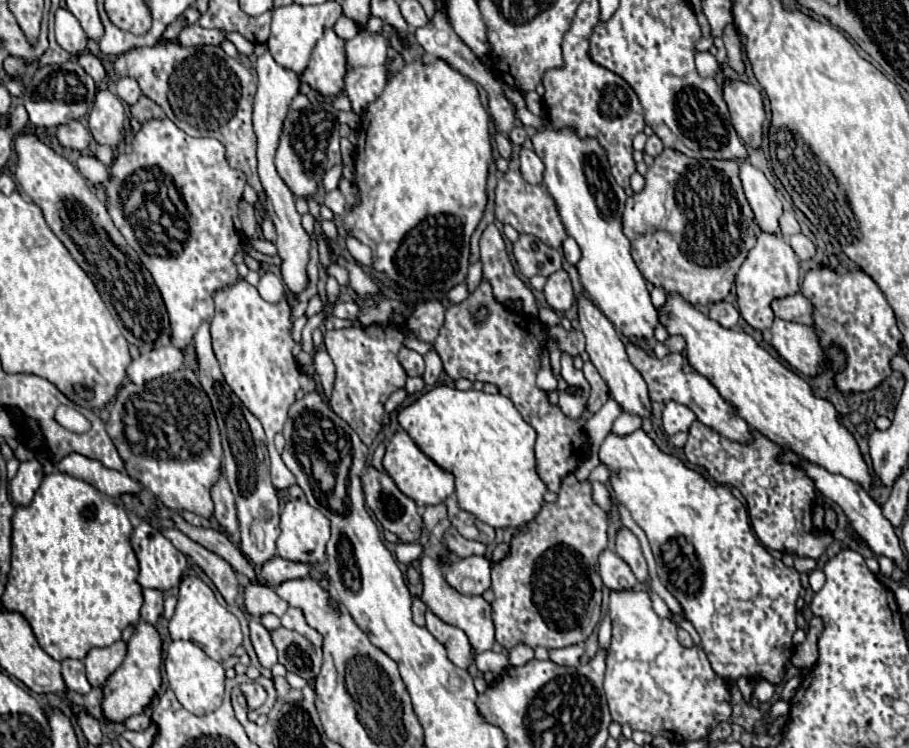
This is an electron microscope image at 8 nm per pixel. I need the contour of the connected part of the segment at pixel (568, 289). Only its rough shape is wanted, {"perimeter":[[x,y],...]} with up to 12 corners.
{"perimeter":[[564,269],[552,273],[544,295],[554,311],[574,303],[572,281]]}

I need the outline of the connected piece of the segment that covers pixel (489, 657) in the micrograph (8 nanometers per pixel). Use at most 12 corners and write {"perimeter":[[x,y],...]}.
{"perimeter":[[494,651],[474,655],[476,667],[486,673],[502,675],[508,657]]}

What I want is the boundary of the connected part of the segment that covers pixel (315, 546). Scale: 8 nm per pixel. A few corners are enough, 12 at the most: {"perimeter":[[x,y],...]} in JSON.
{"perimeter":[[308,501],[280,515],[278,555],[322,563],[330,521]]}

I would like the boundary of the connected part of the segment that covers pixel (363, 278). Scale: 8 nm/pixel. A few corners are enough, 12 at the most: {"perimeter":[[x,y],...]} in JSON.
{"perimeter":[[334,255],[348,269],[350,285],[358,295],[378,295],[376,283],[360,265]]}

